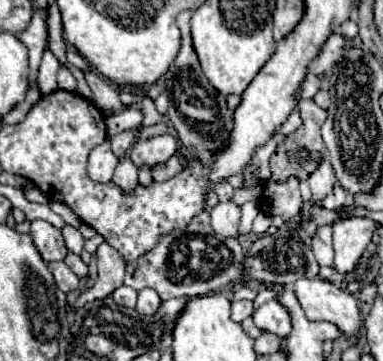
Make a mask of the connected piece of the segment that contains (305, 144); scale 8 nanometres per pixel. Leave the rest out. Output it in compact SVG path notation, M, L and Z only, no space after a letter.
M299 100L297 108L301 110L303 126L297 132L289 134L287 140L281 146L277 146L275 154L271 156L271 178L275 182L287 180L289 176L297 176L299 180L307 180L309 172L313 172L313 168L317 168L317 164L323 156L323 150L325 150L325 144L321 138L321 126L327 118L327 112L323 108L319 108L313 100Z

